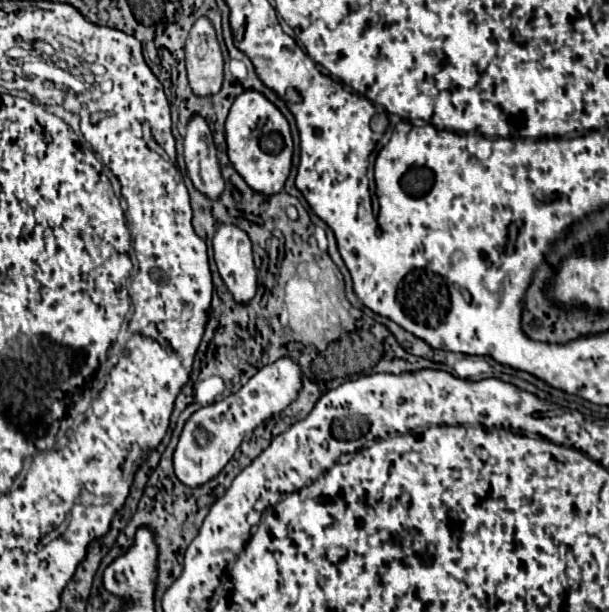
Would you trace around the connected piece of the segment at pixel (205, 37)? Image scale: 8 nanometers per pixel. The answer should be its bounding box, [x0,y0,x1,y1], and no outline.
[186,17,224,95]

